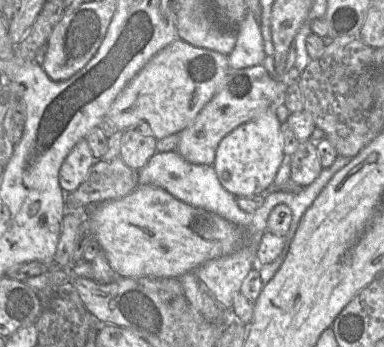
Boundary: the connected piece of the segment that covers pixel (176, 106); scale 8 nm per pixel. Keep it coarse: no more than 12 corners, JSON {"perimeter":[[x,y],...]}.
{"perimeter":[[177,38],[106,118],[178,134],[212,99],[228,55]]}

